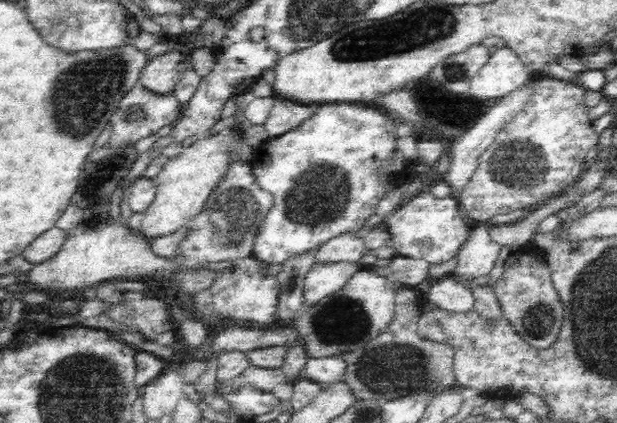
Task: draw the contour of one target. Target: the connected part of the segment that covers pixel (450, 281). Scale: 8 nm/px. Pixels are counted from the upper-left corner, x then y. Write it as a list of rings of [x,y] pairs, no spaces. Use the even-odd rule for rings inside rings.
[[[457,275],[431,280],[427,298],[447,310],[465,310],[473,306],[471,291],[457,280]]]

